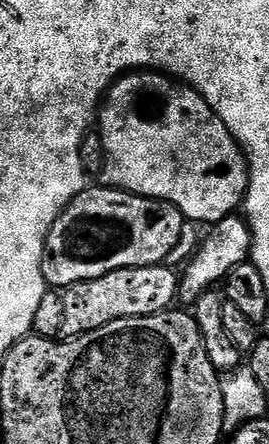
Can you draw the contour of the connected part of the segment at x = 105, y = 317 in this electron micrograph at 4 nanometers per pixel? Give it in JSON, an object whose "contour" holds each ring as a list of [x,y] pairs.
{"contour":[[[162,263],[151,267],[111,271],[99,279],[70,285],[63,293],[63,334],[72,339],[99,327],[107,327],[107,323],[115,323],[115,319],[150,317],[172,310],[178,300],[178,284],[178,274]]]}

